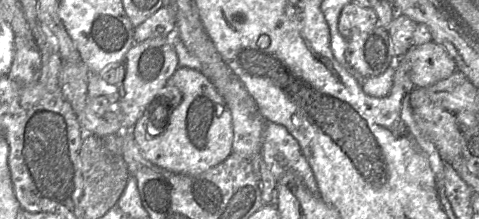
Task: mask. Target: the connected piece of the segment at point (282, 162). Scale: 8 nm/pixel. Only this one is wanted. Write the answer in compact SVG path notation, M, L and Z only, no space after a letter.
M265 122L262 156L276 180L292 170L312 194L319 195L316 179L299 143L284 126Z

